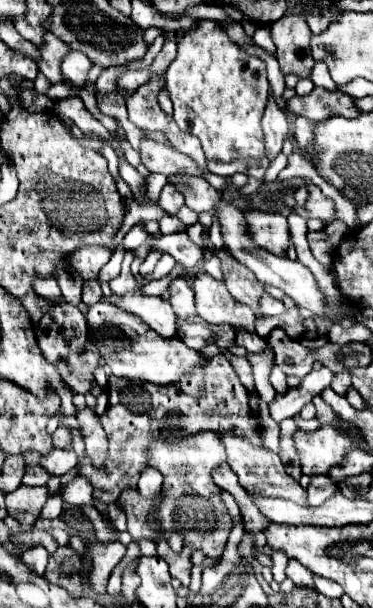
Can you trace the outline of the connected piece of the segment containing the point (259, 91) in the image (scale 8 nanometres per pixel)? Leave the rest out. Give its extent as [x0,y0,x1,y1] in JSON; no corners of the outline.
[165,21,269,163]

